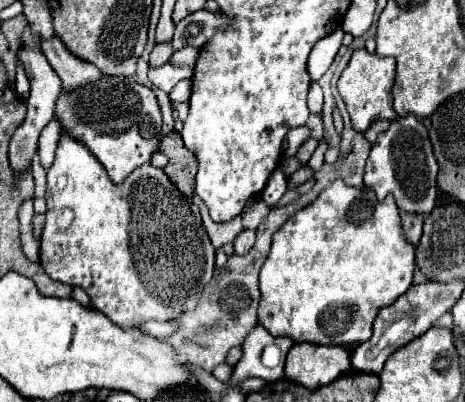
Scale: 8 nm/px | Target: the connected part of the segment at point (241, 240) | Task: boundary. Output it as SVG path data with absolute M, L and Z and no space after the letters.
M243 230L239 232L239 236L235 238L235 254L247 254L255 244L255 232L253 230Z

